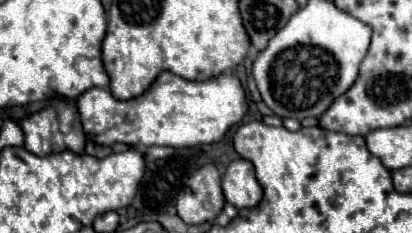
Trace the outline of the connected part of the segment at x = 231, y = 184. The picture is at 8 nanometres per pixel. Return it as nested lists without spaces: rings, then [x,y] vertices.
[[[235,160],[223,174],[223,194],[235,208],[253,208],[263,198],[263,188],[255,178],[255,168],[249,160]]]

